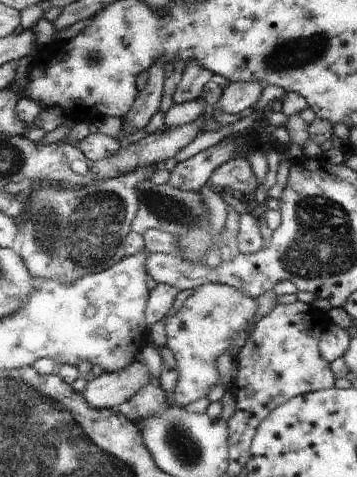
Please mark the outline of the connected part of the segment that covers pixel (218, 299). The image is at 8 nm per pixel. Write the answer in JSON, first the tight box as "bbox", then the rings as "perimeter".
{"bbox":[162,282,258,407],"perimeter":[[[212,282],[192,291],[190,296],[184,301],[183,307],[172,317],[162,320],[168,341],[167,346],[173,352],[176,359],[176,369],[179,373],[178,381],[173,391],[174,404],[186,407],[188,404],[198,401],[201,397],[207,396],[215,385],[220,384],[220,373],[216,369],[216,359],[220,355],[226,354],[228,349],[232,347],[230,342],[232,339],[236,339],[238,331],[249,333],[250,329],[252,329],[250,321],[256,315],[256,309],[258,309],[256,298],[251,298],[243,291],[228,284]]]}

